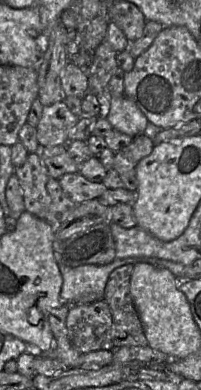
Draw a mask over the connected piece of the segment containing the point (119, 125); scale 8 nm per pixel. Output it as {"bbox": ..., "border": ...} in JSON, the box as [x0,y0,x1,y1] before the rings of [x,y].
{"bbox":[105,95,149,137],"border":[[[125,95],[110,96],[110,107],[105,118],[112,125],[113,130],[132,137],[144,134],[149,123],[136,103]]]}

